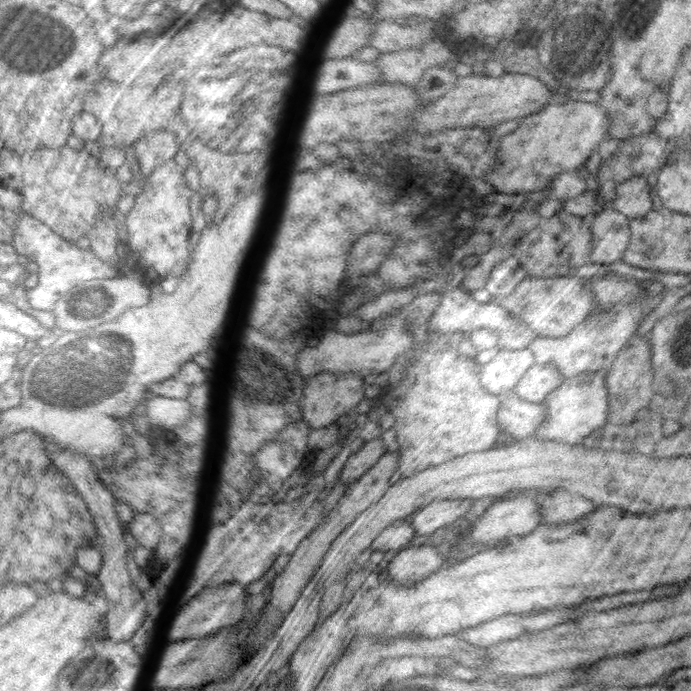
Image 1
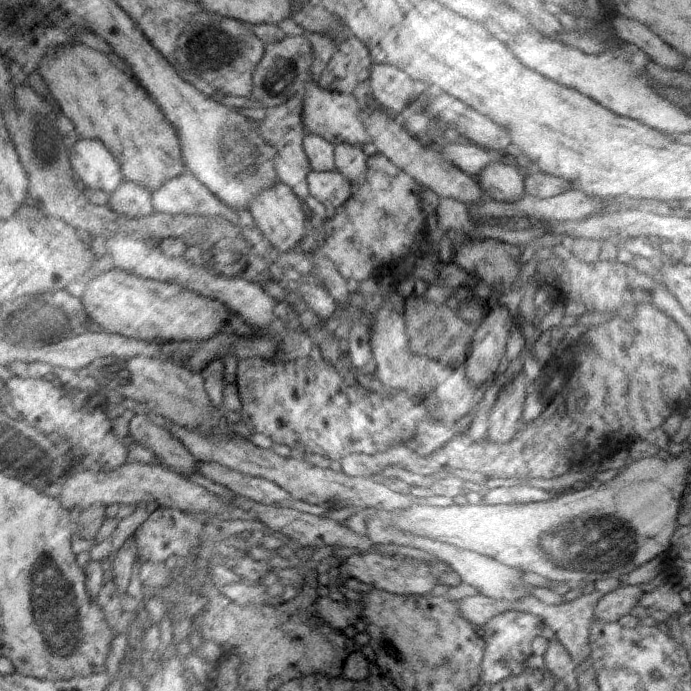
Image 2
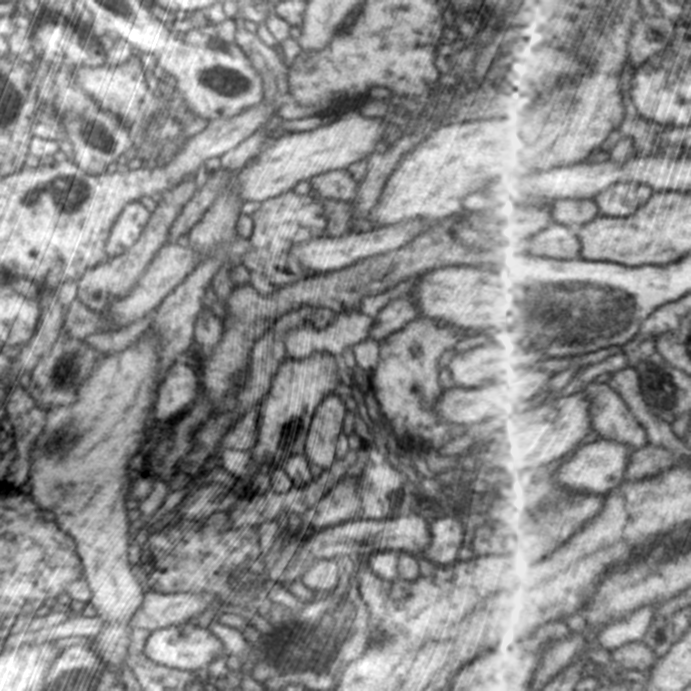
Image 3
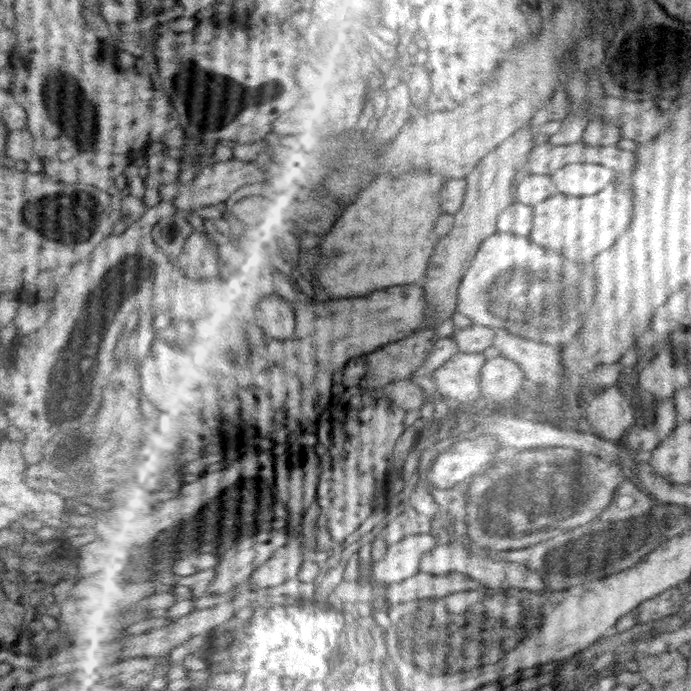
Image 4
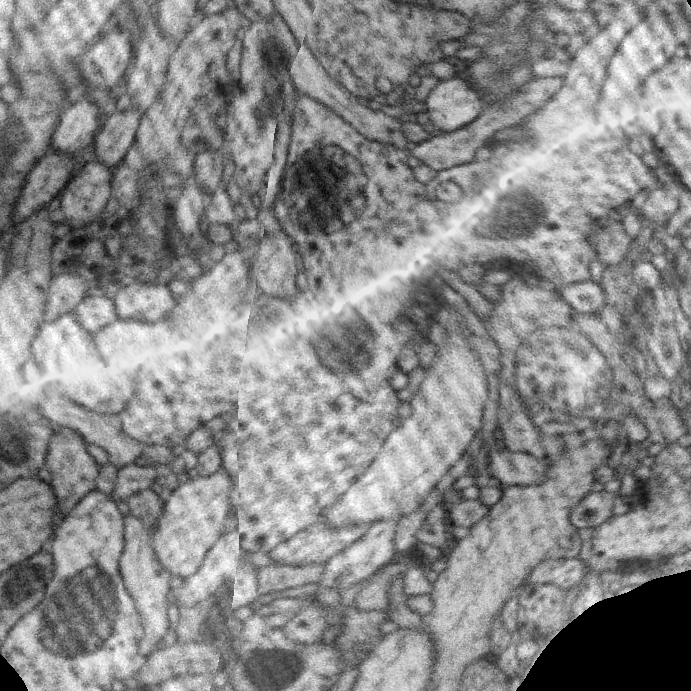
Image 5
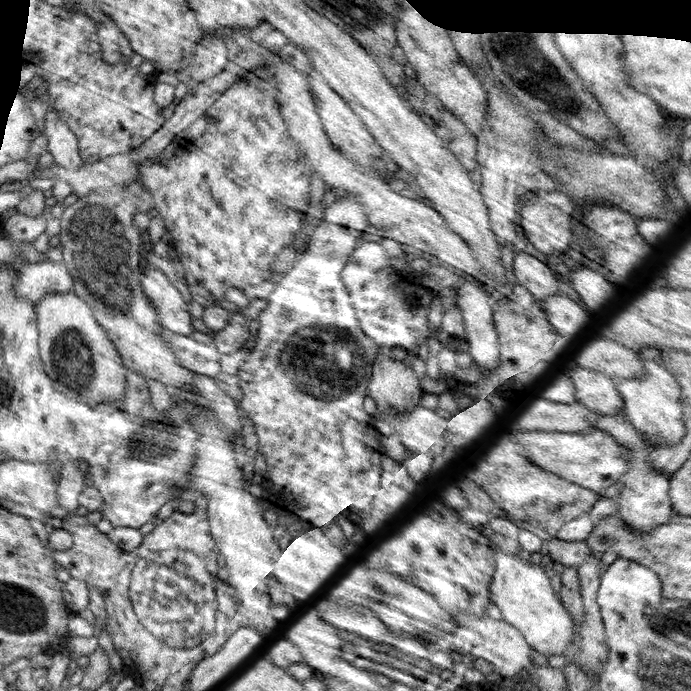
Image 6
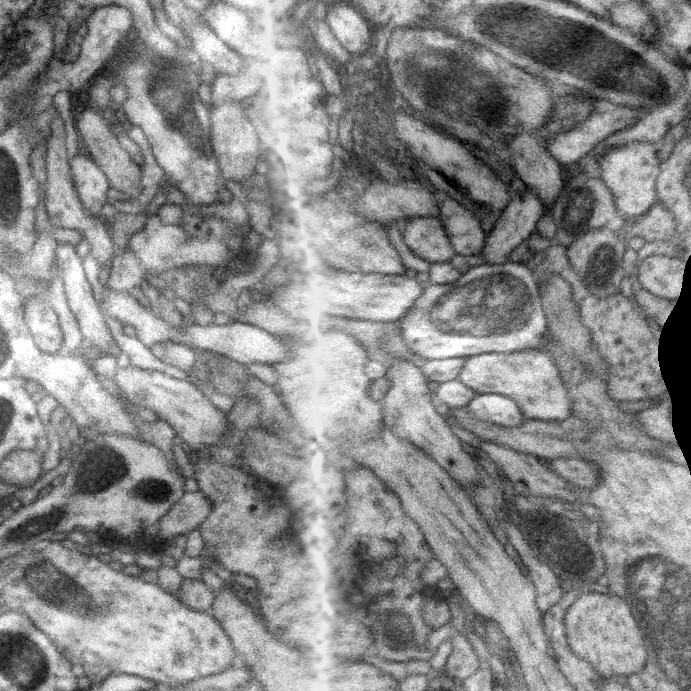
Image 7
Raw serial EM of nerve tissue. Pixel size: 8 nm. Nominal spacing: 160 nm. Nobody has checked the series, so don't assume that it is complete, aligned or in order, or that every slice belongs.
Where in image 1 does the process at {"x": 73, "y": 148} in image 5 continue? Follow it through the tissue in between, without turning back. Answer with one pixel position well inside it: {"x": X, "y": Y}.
{"x": 514, "y": 517}

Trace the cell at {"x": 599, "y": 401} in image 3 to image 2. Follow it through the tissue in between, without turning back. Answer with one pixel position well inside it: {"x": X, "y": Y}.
{"x": 353, "y": 64}

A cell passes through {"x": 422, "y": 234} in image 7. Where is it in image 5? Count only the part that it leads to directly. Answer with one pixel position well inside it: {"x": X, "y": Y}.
{"x": 149, "y": 300}

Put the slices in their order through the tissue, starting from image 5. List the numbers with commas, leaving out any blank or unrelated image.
5, 6, 1, 2, 3, 7, 4

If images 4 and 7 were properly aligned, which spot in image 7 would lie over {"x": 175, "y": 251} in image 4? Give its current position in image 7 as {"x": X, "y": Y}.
{"x": 94, "y": 306}

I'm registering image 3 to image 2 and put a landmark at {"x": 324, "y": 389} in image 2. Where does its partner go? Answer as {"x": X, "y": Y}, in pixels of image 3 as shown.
{"x": 301, "y": 282}

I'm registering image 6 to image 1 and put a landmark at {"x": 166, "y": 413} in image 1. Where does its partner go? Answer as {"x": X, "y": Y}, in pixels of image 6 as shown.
{"x": 172, "y": 265}

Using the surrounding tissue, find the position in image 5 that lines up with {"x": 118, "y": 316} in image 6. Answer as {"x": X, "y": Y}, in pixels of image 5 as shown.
{"x": 502, "y": 119}

